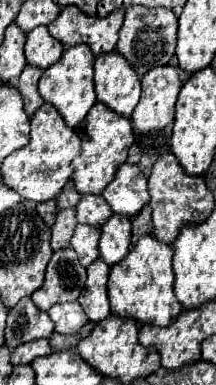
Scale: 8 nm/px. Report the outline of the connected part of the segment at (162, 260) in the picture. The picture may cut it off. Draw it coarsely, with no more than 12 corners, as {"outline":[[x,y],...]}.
{"outline":[[141,236],[109,274],[111,314],[169,326],[173,250]]}

